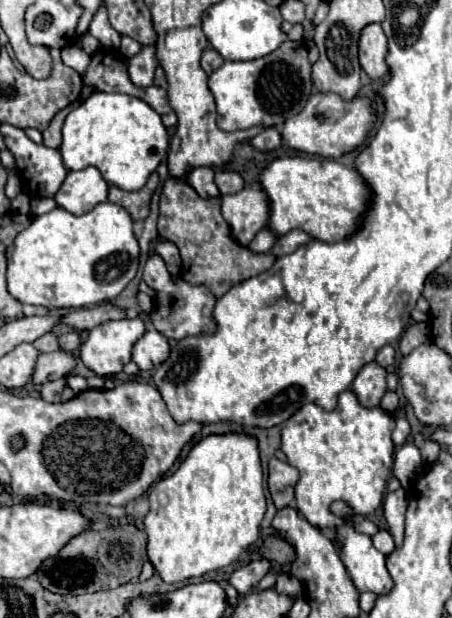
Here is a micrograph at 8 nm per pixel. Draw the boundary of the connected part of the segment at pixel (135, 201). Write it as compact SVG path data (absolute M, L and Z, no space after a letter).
M153 173L149 177L149 181L145 183L145 187L139 191L129 193L129 191L121 191L117 187L109 187L109 201L125 207L129 211L131 219L145 221L149 215L149 201L151 201L151 195L153 195L157 183L159 183L159 175Z

